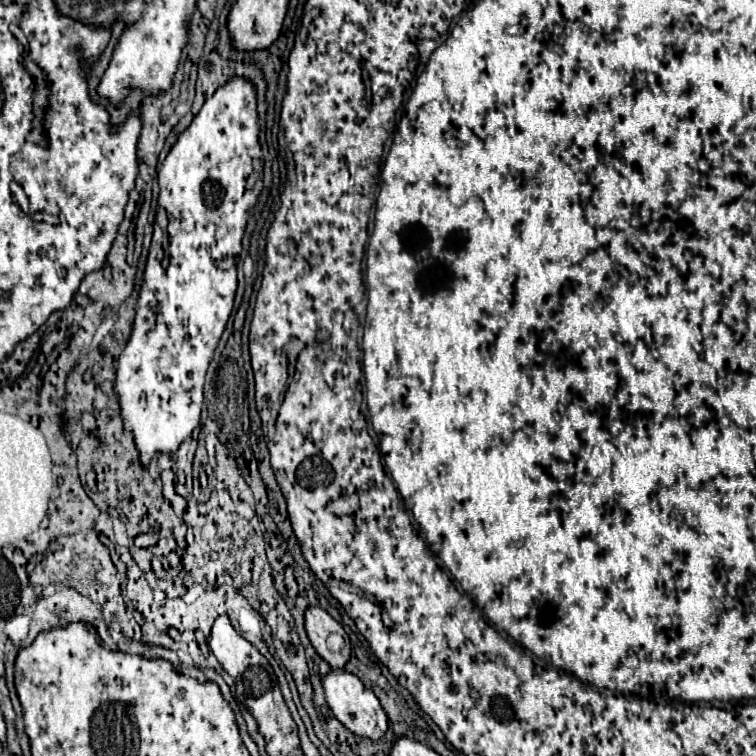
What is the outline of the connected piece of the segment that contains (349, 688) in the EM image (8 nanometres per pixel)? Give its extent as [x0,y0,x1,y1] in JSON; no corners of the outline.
[322,670,388,740]

